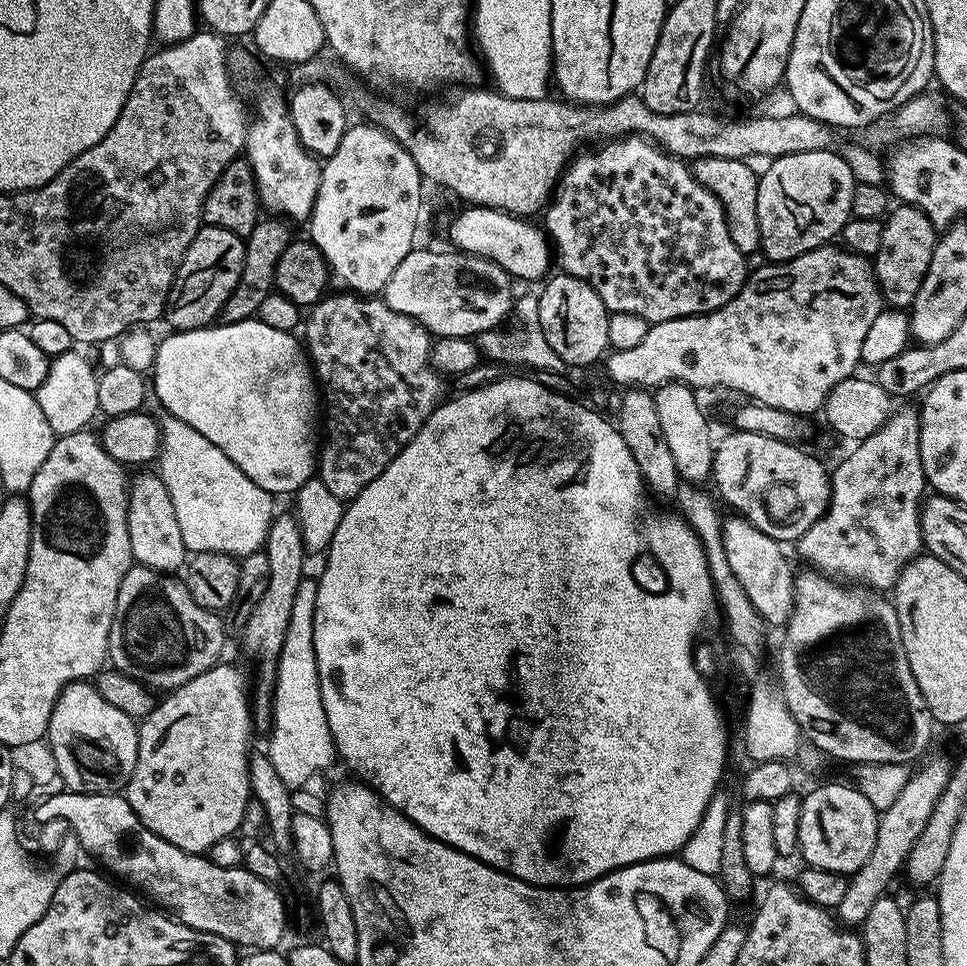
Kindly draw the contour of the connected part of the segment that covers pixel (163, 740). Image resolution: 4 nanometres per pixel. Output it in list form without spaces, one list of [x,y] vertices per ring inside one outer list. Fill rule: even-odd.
[[[217,662],[213,668],[198,674],[190,682],[186,682],[180,688],[173,688],[167,693],[165,700],[161,699],[153,708],[149,716],[143,717],[139,721],[138,731],[138,758],[132,771],[132,776],[128,779],[126,785],[126,797],[134,814],[141,820],[143,826],[146,826],[158,838],[165,839],[166,842],[172,843],[178,849],[190,853],[207,853],[214,842],[222,842],[222,838],[227,836],[235,837],[240,830],[242,814],[246,814],[248,801],[252,799],[252,787],[250,786],[250,770],[248,769],[248,758],[252,744],[252,728],[254,729],[254,712],[250,707],[250,692],[244,689],[244,676],[232,664]]]

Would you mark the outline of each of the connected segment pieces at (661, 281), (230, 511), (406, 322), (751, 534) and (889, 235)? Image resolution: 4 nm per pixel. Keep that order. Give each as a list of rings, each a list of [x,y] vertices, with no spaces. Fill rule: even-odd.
[[[621,136],[601,143],[593,152],[581,151],[573,155],[568,161],[568,166],[556,184],[556,191],[548,201],[542,213],[542,227],[554,249],[555,263],[560,263],[559,271],[565,276],[573,276],[591,286],[598,297],[608,308],[609,313],[621,312],[622,314],[638,314],[638,318],[646,318],[649,325],[667,320],[677,320],[683,316],[703,316],[730,302],[742,290],[750,275],[750,267],[746,261],[746,253],[734,246],[734,238],[730,238],[730,230],[726,222],[726,214],[722,202],[698,178],[694,178],[691,167],[679,156],[669,156],[655,140],[647,136]]]
[[[165,415],[160,420],[162,443],[158,457],[158,475],[170,490],[178,526],[182,526],[182,542],[189,553],[221,552],[243,558],[261,551],[268,527],[272,524],[273,493],[262,490],[210,438],[202,438],[194,426],[186,426],[178,418]]]
[[[343,290],[337,291],[335,294],[337,296],[325,295],[323,300],[311,305],[309,312],[312,313],[309,316],[307,313],[302,324],[302,333],[304,332],[306,351],[318,381],[319,391],[322,393],[322,412],[323,415],[324,412],[328,415],[328,433],[325,436],[323,433],[322,447],[318,452],[318,478],[330,490],[330,493],[334,494],[334,497],[347,502],[353,500],[366,486],[370,486],[370,482],[374,482],[374,478],[378,478],[378,474],[382,474],[382,470],[386,470],[386,466],[390,466],[390,462],[394,462],[396,455],[414,439],[420,427],[430,418],[432,411],[445,399],[444,383],[446,380],[441,373],[436,371],[436,365],[432,362],[433,337],[428,329],[423,328],[414,318],[390,310],[390,306],[383,298],[365,298]]]
[[[739,514],[727,515],[723,524],[723,546],[729,565],[737,575],[738,582],[754,603],[765,623],[769,626],[783,627],[793,610],[796,572],[784,554],[781,541],[763,534],[756,526]]]
[[[911,206],[893,207],[883,221],[883,226],[882,246],[874,257],[876,282],[880,285],[881,296],[893,309],[908,310],[911,309],[918,294],[918,286],[922,286],[924,275],[930,266],[938,230],[921,208]]]

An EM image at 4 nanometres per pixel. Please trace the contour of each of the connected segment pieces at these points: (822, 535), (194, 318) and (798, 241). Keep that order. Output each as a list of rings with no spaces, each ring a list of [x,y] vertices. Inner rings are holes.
[[[897,407],[877,432],[859,441],[853,448],[856,449],[836,469],[831,469],[832,493],[827,510],[818,522],[814,522],[814,526],[810,526],[810,530],[806,530],[806,534],[795,541],[794,548],[808,563],[805,565],[821,576],[852,586],[860,585],[868,590],[892,590],[904,567],[921,555],[924,543],[920,509],[926,496],[926,481],[920,453],[919,407]]]
[[[201,227],[200,233],[190,242],[190,250],[176,271],[176,280],[168,295],[168,305],[164,308],[163,319],[168,320],[168,328],[185,332],[211,325],[220,315],[230,294],[240,285],[240,275],[244,269],[245,237],[221,228]]]
[[[823,148],[802,154],[777,156],[769,164],[772,165],[762,172],[758,186],[758,230],[762,230],[760,246],[763,255],[768,255],[769,261],[783,262],[835,241],[844,223],[852,216],[852,199],[857,186],[843,155],[839,151]]]

